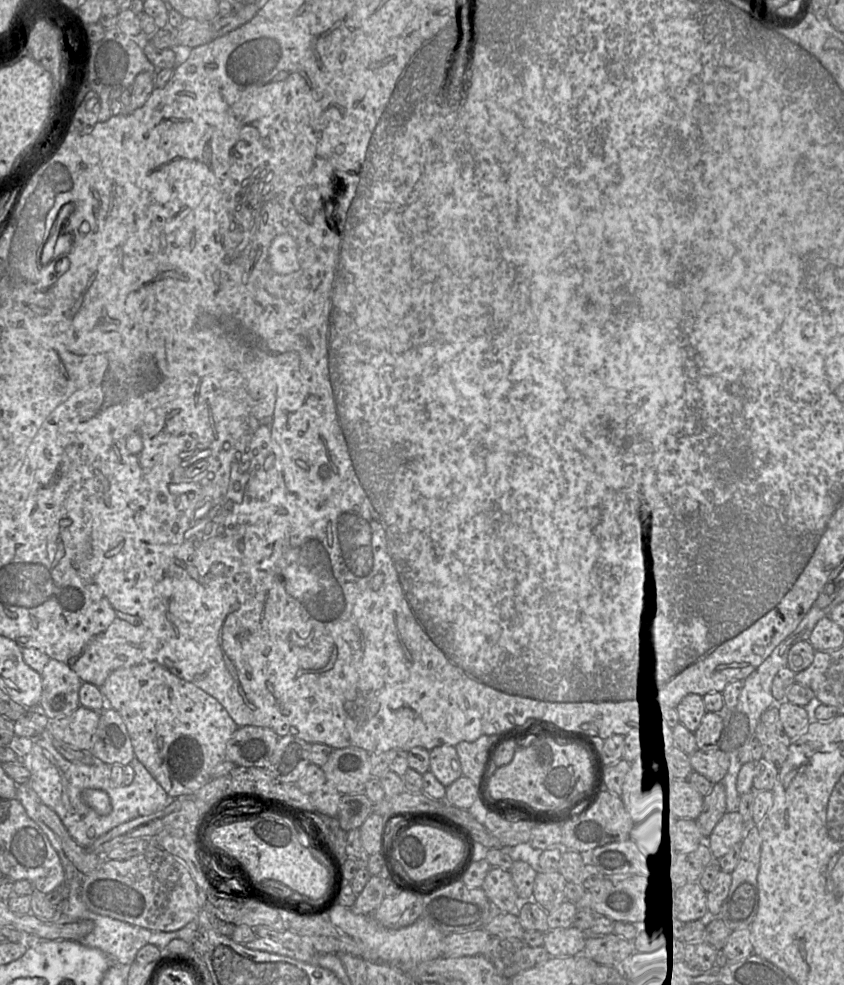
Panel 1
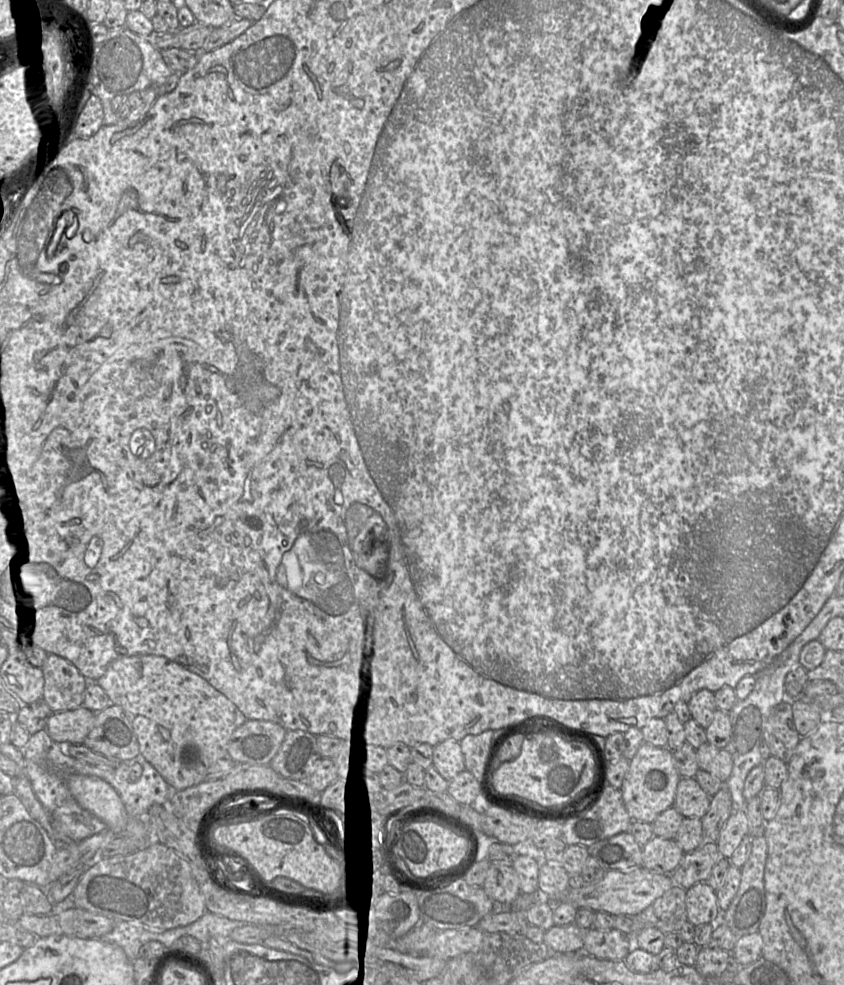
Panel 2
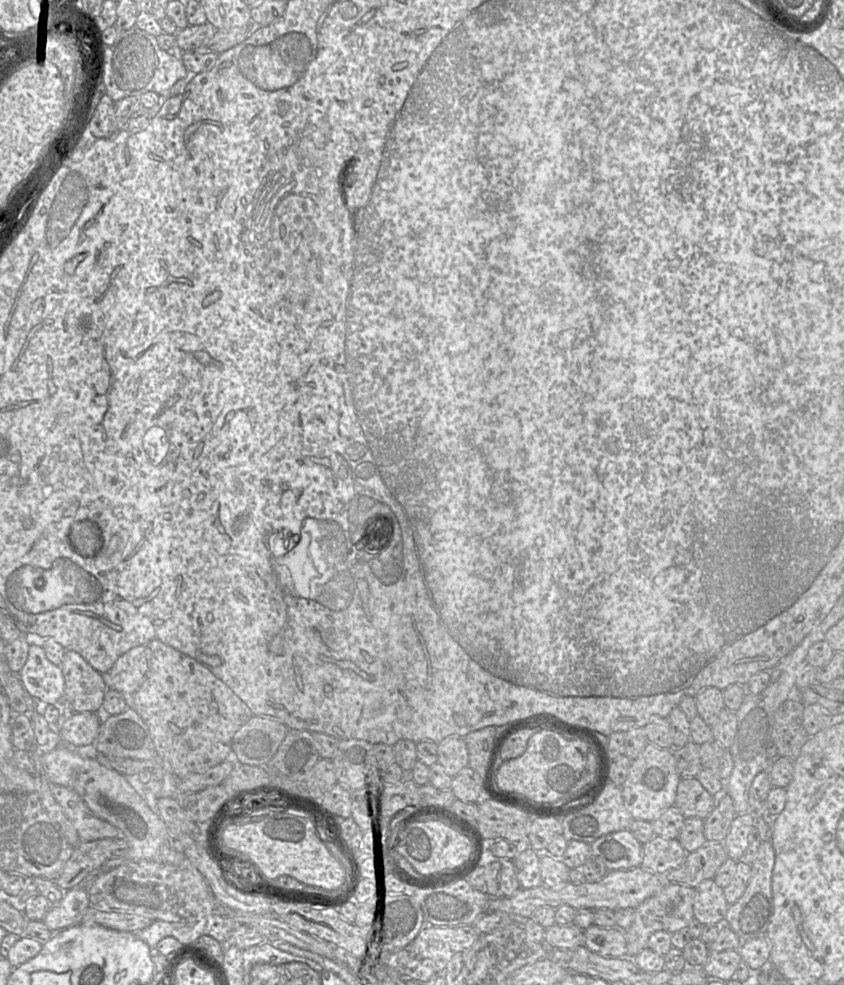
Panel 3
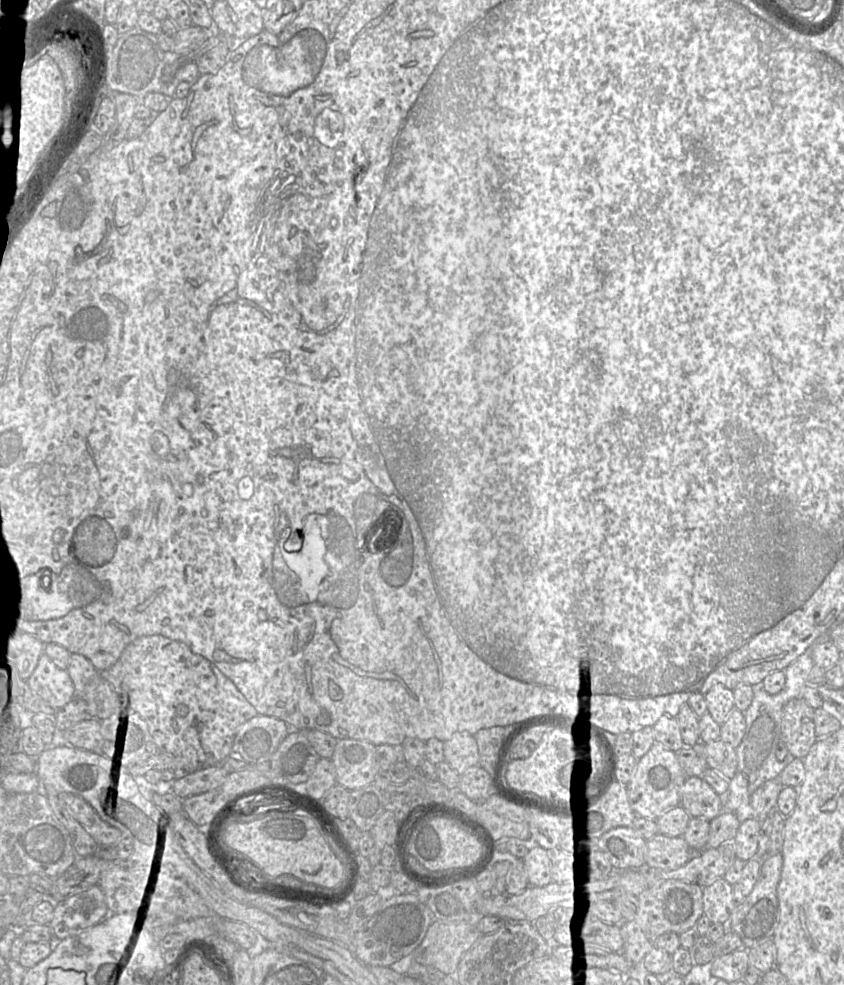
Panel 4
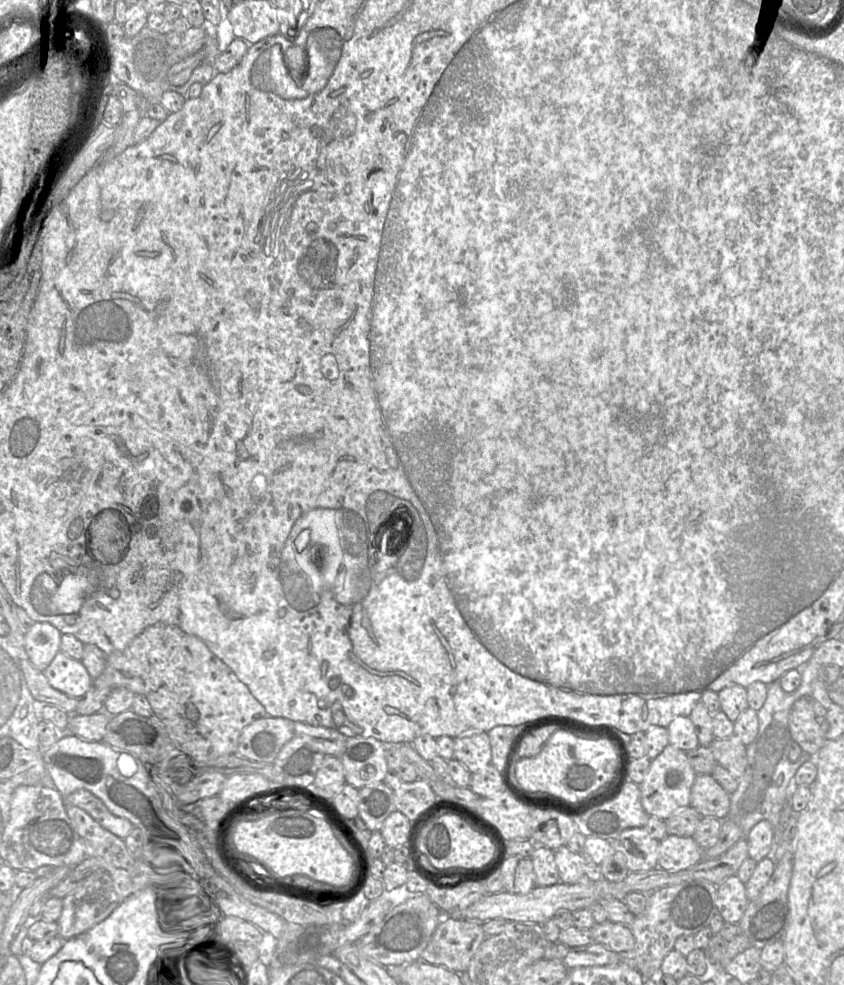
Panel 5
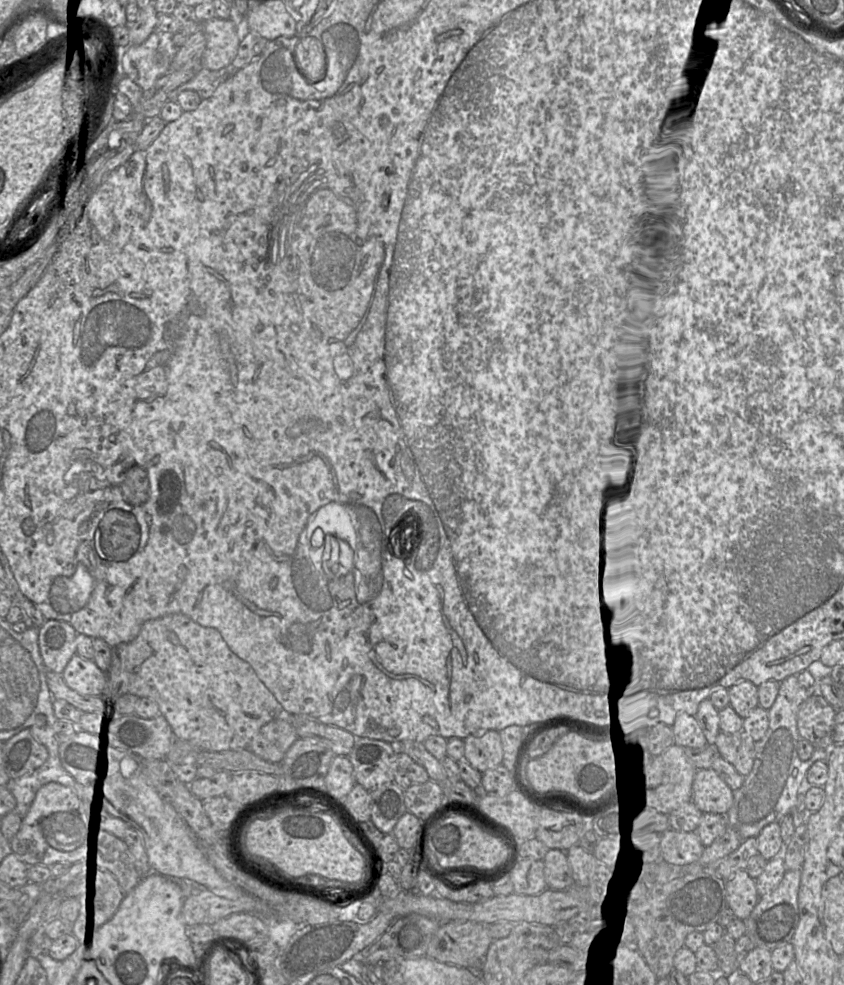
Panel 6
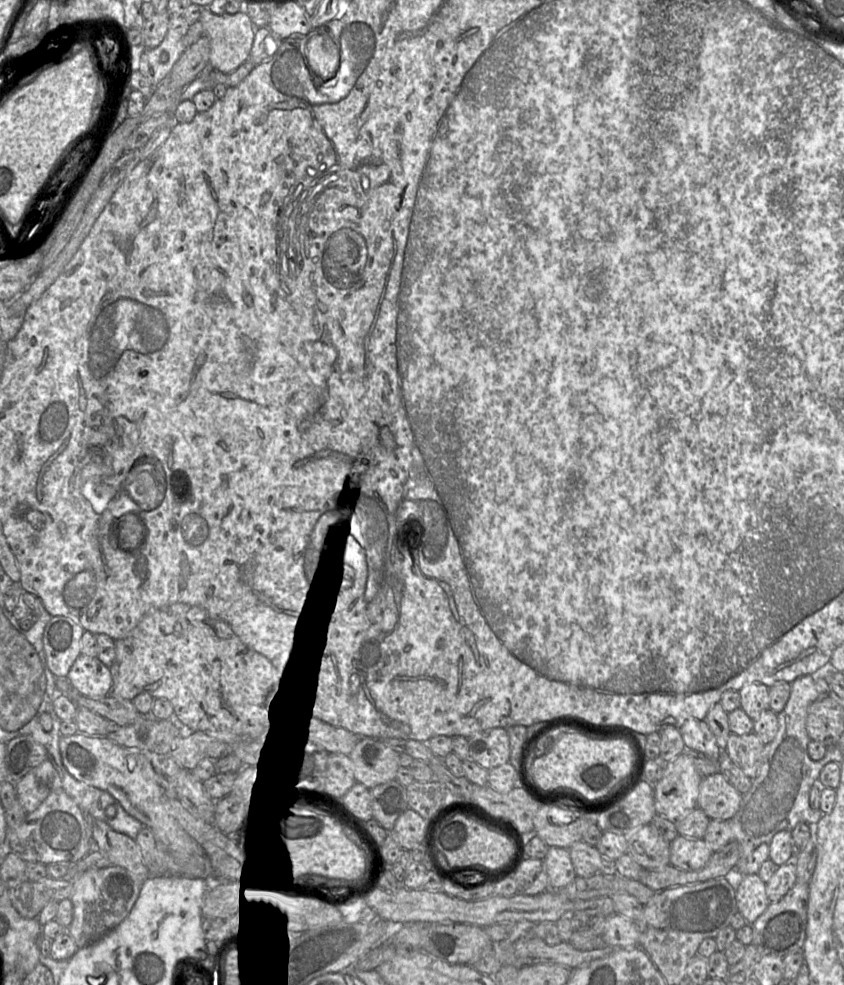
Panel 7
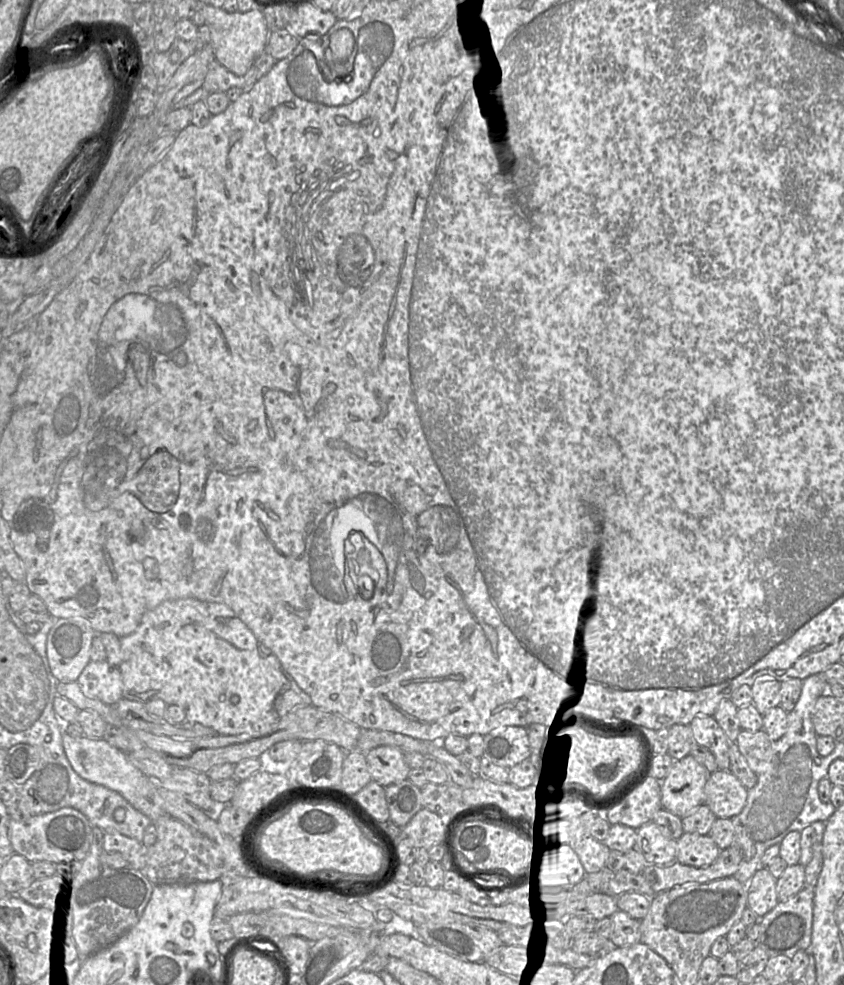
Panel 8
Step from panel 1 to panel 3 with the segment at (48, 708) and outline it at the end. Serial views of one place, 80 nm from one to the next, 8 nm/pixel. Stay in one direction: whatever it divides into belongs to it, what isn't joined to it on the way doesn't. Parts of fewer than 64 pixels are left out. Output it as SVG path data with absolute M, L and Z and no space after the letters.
M74 651L65 653L60 669L65 681L64 699L74 711L101 713L108 689L103 674Z

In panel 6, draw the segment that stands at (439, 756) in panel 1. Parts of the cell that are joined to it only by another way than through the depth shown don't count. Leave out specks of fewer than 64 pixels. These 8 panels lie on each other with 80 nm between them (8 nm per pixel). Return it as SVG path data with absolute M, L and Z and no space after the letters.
M489 730L465 738L464 759L481 773L501 765L503 749L499 731Z

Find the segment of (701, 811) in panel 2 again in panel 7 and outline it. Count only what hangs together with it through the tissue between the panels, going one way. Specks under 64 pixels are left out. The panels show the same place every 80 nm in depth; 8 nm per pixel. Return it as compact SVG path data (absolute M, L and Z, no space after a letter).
M720 772L703 777L698 806L710 819L729 821L739 810L742 794Z

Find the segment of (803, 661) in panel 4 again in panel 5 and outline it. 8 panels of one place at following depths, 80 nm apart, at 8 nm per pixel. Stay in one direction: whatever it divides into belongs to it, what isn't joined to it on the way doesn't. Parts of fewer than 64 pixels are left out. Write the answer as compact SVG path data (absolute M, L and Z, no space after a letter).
M813 657L796 669L801 675L801 684L792 692L785 692L777 681L767 685L767 697L757 711L759 728L755 739L746 746L747 766L738 779L737 789L730 794L727 818L734 821L746 835L758 822L768 820L772 825L784 803L790 800L794 788L794 776L802 763L791 762L788 756L792 738L789 731L789 713L801 697L811 694L811 684L818 679L821 664Z

